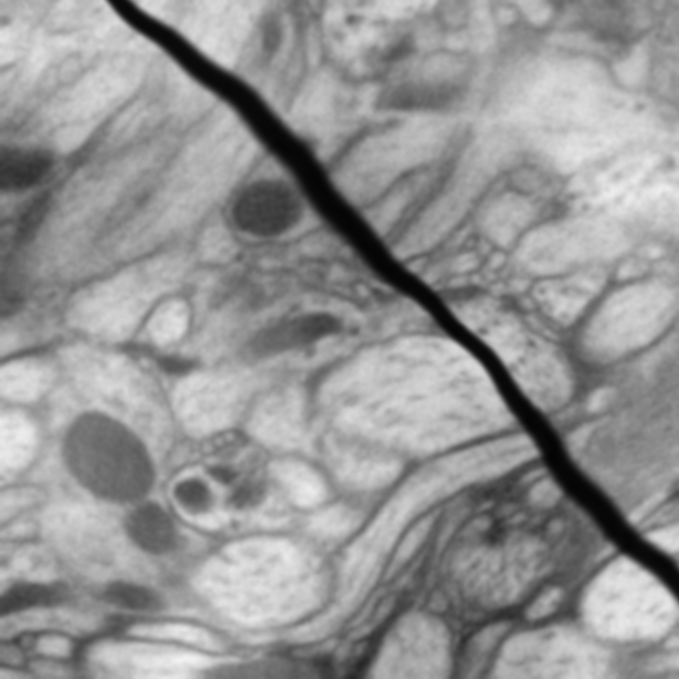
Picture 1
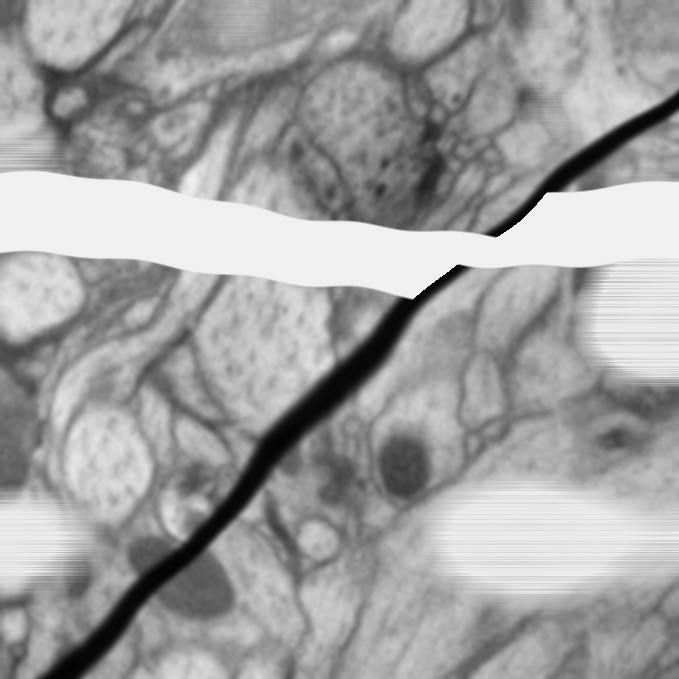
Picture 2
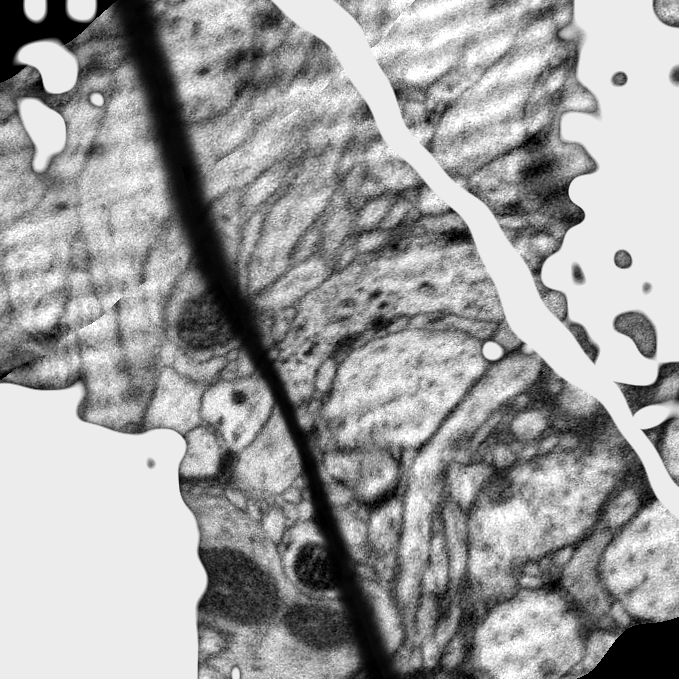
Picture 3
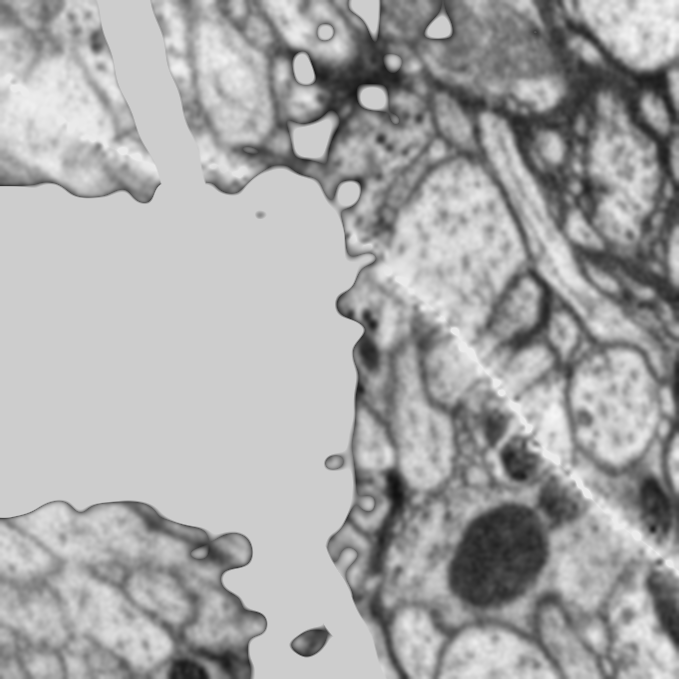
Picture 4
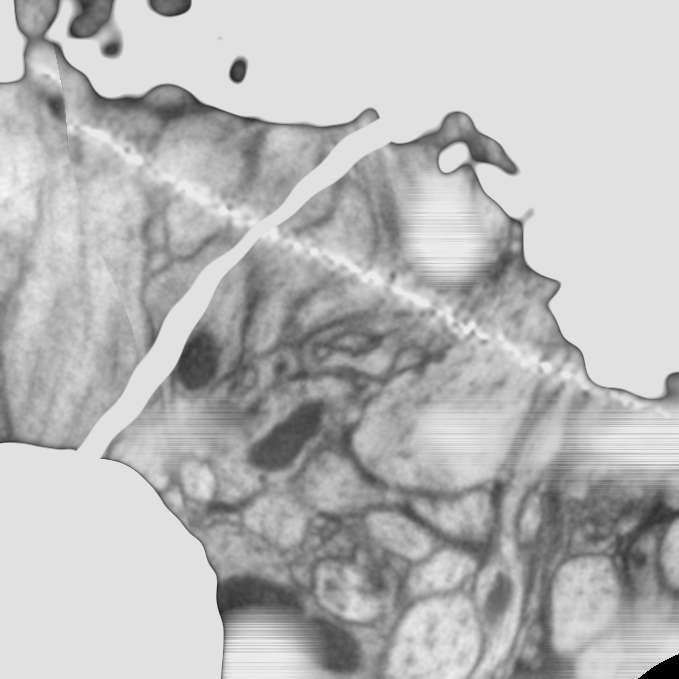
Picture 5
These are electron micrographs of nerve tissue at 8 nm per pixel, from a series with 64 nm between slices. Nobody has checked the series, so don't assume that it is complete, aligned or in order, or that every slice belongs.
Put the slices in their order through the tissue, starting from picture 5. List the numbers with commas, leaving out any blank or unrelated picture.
5, 2, 1, 4, 3

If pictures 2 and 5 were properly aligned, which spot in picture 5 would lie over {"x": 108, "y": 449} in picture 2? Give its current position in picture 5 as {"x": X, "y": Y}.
{"x": 450, "y": 636}

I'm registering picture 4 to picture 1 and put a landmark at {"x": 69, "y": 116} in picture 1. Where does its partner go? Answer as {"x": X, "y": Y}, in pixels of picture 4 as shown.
{"x": 142, "y": 653}

